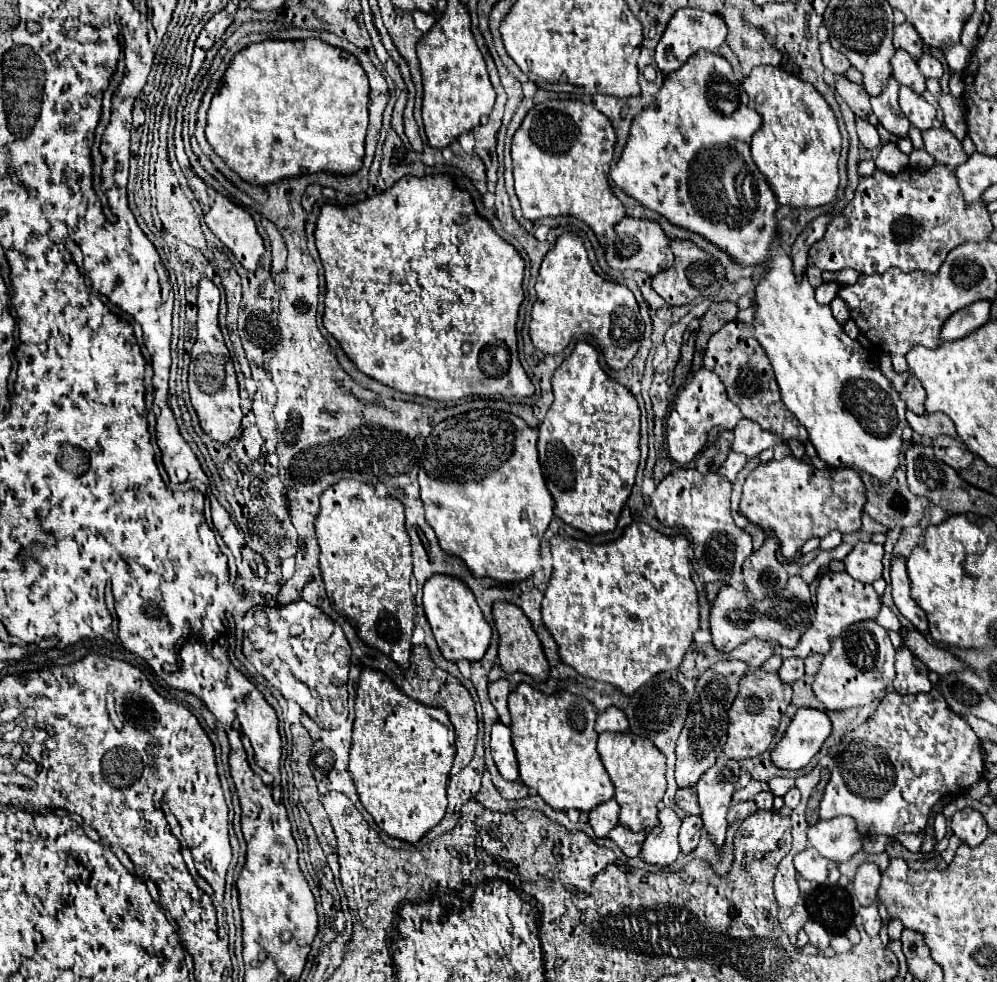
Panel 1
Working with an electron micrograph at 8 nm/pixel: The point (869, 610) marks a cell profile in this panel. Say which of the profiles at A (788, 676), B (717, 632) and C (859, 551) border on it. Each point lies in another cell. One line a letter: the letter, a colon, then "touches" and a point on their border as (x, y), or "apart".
A: touches (794, 656)
B: touches (802, 634)
C: touches (855, 578)

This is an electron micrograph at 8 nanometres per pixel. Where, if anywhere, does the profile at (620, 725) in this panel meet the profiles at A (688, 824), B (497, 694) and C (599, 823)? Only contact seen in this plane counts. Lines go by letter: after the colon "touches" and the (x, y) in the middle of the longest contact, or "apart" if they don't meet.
A: apart
B: apart
C: apart

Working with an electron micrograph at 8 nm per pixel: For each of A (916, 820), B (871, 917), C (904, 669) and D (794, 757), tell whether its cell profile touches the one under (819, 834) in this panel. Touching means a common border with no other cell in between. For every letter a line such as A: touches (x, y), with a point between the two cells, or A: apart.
A: touches (851, 818)
B: apart
C: apart
D: apart

